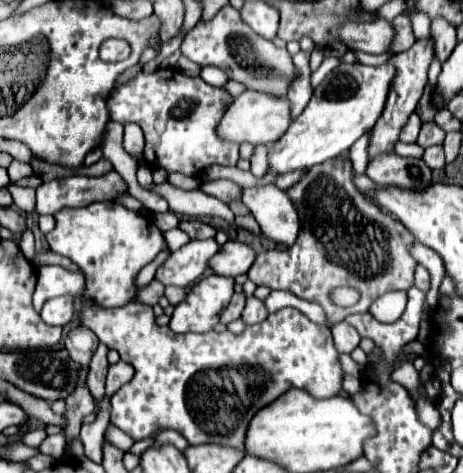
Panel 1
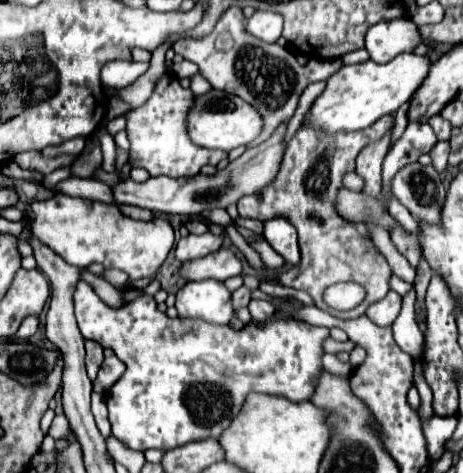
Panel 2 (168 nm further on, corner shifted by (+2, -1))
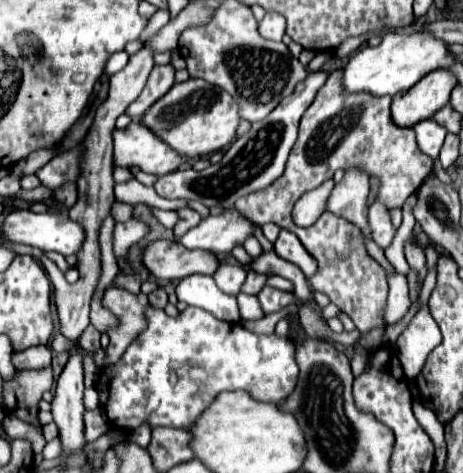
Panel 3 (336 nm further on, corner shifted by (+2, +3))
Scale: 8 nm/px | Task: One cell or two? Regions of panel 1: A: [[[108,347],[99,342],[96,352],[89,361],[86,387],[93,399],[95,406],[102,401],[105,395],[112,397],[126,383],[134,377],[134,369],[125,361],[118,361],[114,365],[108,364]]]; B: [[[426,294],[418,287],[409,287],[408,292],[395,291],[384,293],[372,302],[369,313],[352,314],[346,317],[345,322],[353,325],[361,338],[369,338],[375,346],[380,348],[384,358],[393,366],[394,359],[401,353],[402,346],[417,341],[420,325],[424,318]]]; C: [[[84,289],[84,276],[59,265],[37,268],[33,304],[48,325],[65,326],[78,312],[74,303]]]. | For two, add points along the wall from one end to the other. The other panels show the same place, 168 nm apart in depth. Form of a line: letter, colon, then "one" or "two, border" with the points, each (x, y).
A: two, border (109, 365), (104, 384), (106, 394)
B: two, border (407, 292), (405, 309), (396, 320), (382, 322), (369, 313)
C: two, border (77, 296), (70, 293), (57, 293), (40, 308), (40, 311)

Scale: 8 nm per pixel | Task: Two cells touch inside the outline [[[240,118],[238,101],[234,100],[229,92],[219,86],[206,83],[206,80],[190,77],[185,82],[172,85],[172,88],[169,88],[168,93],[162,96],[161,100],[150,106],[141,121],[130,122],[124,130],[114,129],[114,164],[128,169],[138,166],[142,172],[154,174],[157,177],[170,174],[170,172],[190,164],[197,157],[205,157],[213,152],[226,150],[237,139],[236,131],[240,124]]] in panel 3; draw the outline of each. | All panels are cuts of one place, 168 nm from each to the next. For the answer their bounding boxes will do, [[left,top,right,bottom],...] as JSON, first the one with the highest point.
[[142,78,241,161],[113,121,190,176]]

